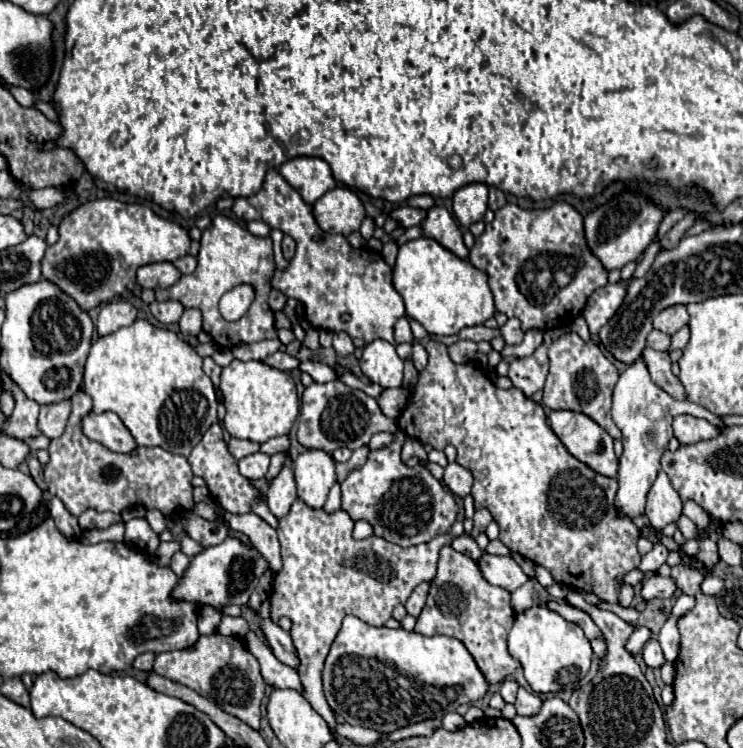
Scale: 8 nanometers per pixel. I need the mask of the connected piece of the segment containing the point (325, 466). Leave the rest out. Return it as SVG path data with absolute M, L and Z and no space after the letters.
M306 450L294 460L298 496L310 508L322 508L328 490L336 482L336 462L324 450Z

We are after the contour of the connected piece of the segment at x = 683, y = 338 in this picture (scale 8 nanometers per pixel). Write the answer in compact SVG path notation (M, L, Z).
M684 326L684 328L680 328L674 336L672 336L672 350L676 350L676 348L686 348L686 344L688 344L688 336L690 336L690 328L688 326Z

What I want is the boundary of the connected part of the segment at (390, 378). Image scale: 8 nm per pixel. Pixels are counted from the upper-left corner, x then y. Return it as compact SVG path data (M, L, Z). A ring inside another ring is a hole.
M374 340L364 346L360 358L362 372L382 388L400 388L404 360L396 354L394 346L386 340Z

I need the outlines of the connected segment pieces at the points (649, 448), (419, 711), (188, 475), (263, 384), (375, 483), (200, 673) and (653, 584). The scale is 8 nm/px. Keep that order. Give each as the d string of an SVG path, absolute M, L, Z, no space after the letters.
M642 356L620 374L612 394L612 418L616 426L622 430L622 444L624 444L624 454L620 458L620 470L618 470L618 494L616 494L616 506L620 508L620 514L630 518L644 514L646 494L660 470L660 456L668 450L668 442L674 436L672 418L676 414L692 414L696 418L708 420L710 424L716 424L716 428L724 428L722 418L712 414L704 406L698 406L688 400L678 402L672 396L668 396L668 392L664 392L660 386L656 386L650 380Z
M356 616L344 618L326 658L322 682L324 696L338 716L352 726L364 726L380 732L394 732L428 718L442 718L444 714L454 712L458 704L474 704L488 694L488 680L460 640L448 636L422 636L418 632L406 632L404 628L376 628Z
M79 390L71 397L72 412L66 426L66 432L58 438L52 440L50 444L50 462L44 468L44 478L48 482L48 488L54 496L58 496L66 508L70 510L70 514L80 516L80 512L84 512L86 508L96 508L96 510L110 510L120 514L122 510L126 510L128 506L146 506L146 508L158 508L164 516L174 516L176 510L190 510L194 506L192 500L192 470L190 464L184 456L180 454L172 454L164 448L146 448L146 446L136 446L134 452L122 454L122 452L112 452L108 448L104 448L104 444L95 442L84 436L79 423L82 416L85 416L92 410L92 400L83 391Z
M232 360L222 370L220 388L222 388L224 404L226 404L224 428L236 438L262 444L274 436L288 434L298 418L300 402L298 402L296 384L292 376L260 360L250 360L250 362Z
M398 430L394 434L392 444L388 444L380 450L370 450L366 464L348 474L348 478L342 482L342 508L354 520L370 522L374 526L376 536L386 538L388 542L394 542L398 546L414 546L414 544L428 542L428 540L436 538L438 534L450 532L450 526L454 524L454 520L458 516L458 504L456 504L454 496L442 486L442 482L438 482L424 466L408 468L402 462L400 452L402 452L404 440L406 440L406 434L402 430Z
M200 636L198 646L188 650L174 650L164 652L156 656L154 672L170 678L172 682L180 682L192 690L196 690L200 696L208 696L214 700L224 712L240 718L252 728L260 728L260 706L264 700L264 678L260 676L260 664L258 660L246 650L246 644L240 638L234 636Z
M650 574L644 582L642 582L642 598L644 600L654 600L654 598L660 598L660 600L666 600L666 598L672 598L676 592L676 584L672 584L672 578L664 578L664 576L656 576L656 574Z

